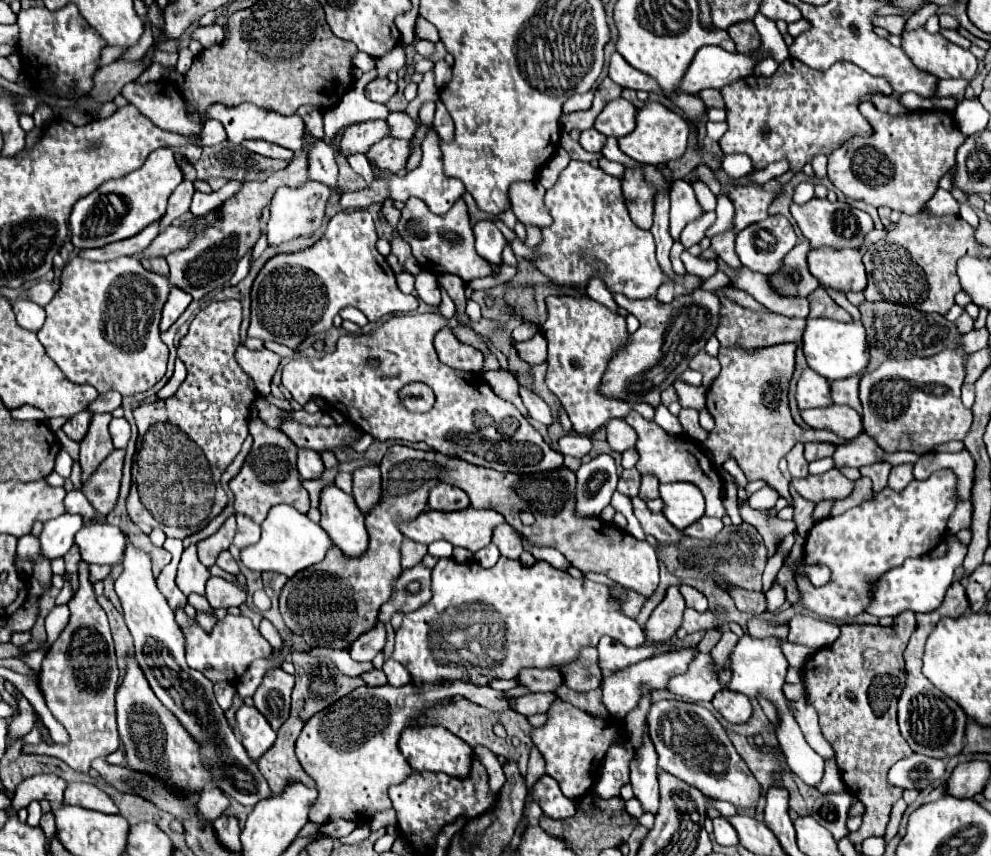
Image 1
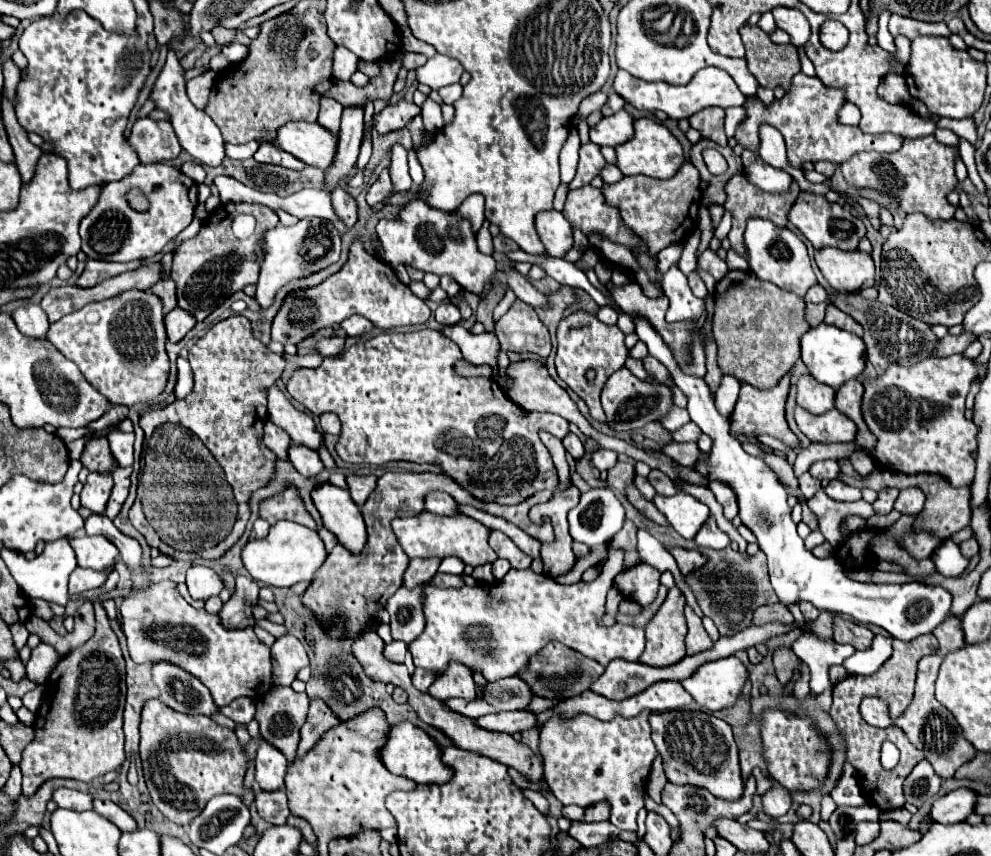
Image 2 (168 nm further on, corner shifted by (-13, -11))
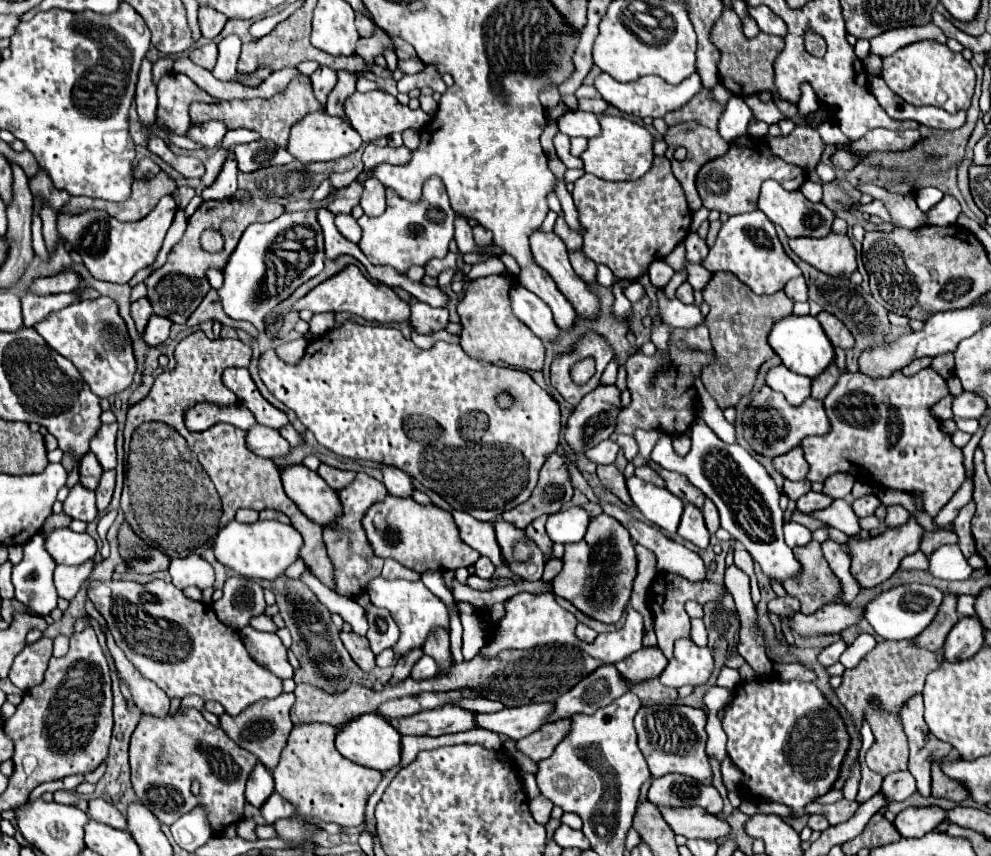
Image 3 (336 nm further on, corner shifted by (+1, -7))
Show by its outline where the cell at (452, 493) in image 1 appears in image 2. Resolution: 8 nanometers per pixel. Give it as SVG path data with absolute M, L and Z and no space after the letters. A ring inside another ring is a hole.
M432 492L426 496L426 510L438 516L456 516L458 512L458 502L444 492Z

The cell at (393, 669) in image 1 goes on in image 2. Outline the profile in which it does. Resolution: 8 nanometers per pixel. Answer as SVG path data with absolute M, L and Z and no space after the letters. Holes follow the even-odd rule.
M416 668L416 670L414 670L414 674L412 674L412 684L414 684L414 688L416 688L416 690L426 692L434 678L436 678L436 674L434 674L434 672L428 672L428 670L422 670L422 668Z

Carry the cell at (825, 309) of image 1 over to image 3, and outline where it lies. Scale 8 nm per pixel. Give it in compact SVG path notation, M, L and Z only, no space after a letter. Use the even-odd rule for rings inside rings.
M820 312L816 318L818 318L820 326L824 328L826 336L830 338L830 342L832 342L836 348L848 350L848 348L854 346L854 338L852 338L850 330L848 330L836 316L832 316L832 314L828 314L828 312Z

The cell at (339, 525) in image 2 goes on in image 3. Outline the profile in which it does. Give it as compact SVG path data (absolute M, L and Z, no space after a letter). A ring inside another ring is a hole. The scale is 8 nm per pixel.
M302 464L280 470L286 496L316 524L330 524L338 516L338 494L312 470Z

